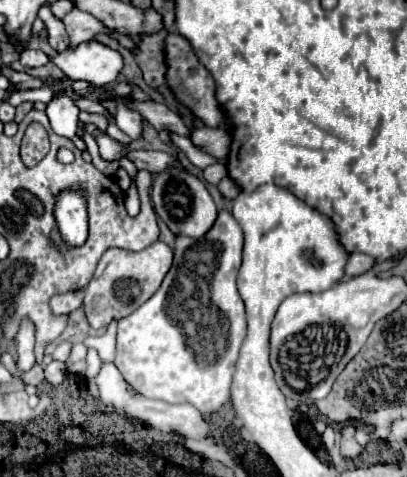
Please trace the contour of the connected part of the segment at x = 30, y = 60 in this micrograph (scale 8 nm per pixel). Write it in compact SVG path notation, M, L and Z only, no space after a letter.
M26 49L22 55L20 55L20 63L24 67L42 67L46 65L50 59L44 51L36 51L36 49Z

